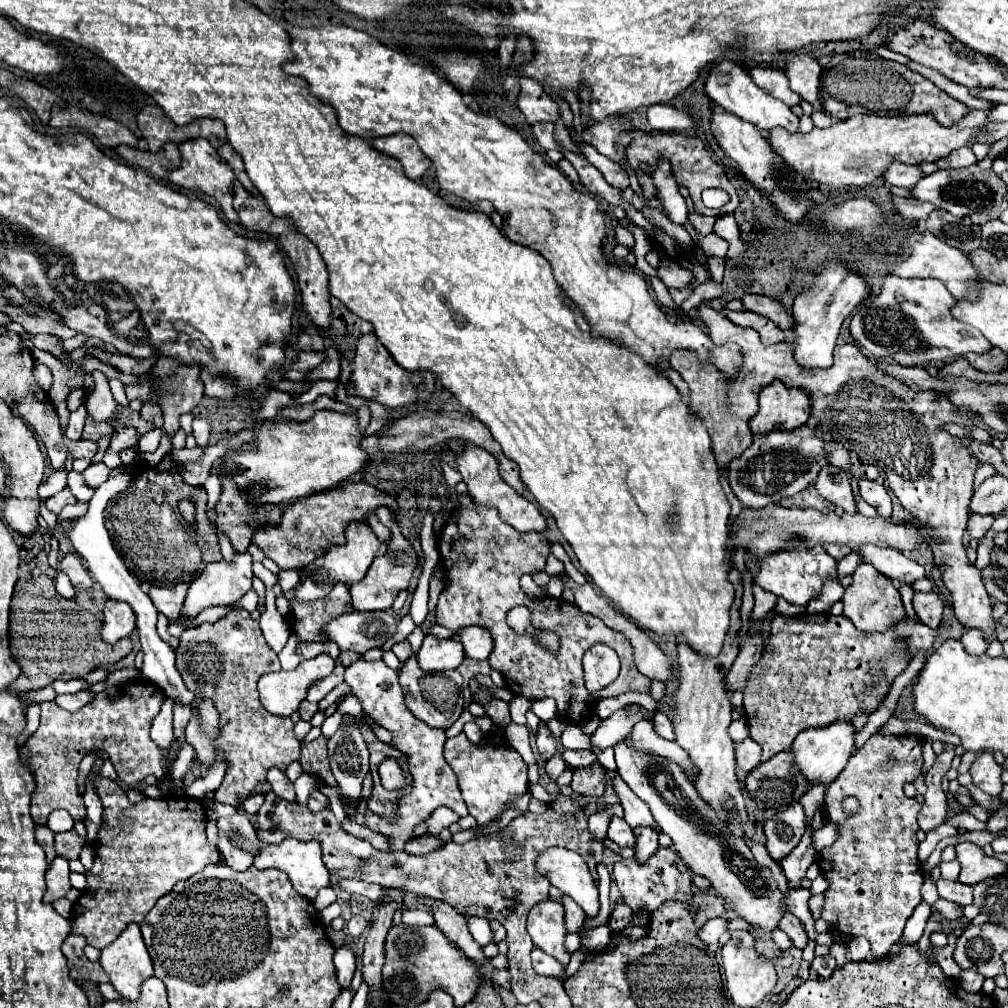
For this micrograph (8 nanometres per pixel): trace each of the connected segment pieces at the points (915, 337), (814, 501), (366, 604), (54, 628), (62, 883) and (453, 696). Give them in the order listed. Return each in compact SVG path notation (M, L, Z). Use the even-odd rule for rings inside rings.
M884 276L878 296L866 300L866 310L858 310L850 322L850 334L868 358L892 358L904 366L928 366L940 360L956 360L968 352L986 352L992 346L972 326L952 318L950 308L956 298L940 280L904 280Z
M808 486L806 490L802 490L796 496L784 498L780 504L786 506L786 508L816 508L816 510L820 510L824 514L828 514L828 512L834 510L834 506L830 506L828 500L820 498L820 494L818 494L818 490L814 486Z
M382 506L380 510L376 510L376 516L380 518L380 522L382 522L384 526L390 528L392 536L390 536L390 542L388 542L388 550L386 550L386 554L384 554L384 556L378 556L378 558L372 562L368 574L366 574L360 582L356 582L356 584L350 586L352 606L354 606L356 610L360 610L360 612L370 612L370 610L388 610L388 608L392 606L396 594L398 594L400 590L406 590L406 588L408 588L408 582L410 582L412 572L414 572L414 568L416 568L416 562L418 562L416 552L412 550L410 542L402 536L398 524L396 524L394 518L392 518L392 512L390 512L388 508Z
M28 574L18 578L10 604L10 648L22 666L22 674L10 688L14 692L30 692L58 678L84 678L94 668L112 666L132 650L132 640L124 638L114 646L104 644L100 640L100 620L92 612L84 610L74 598L62 598L50 576Z
M56 856L46 872L46 884L48 890L44 894L44 902L54 902L58 898L64 898L70 892L70 870L68 860L62 856Z
M416 626L413 632L407 637L412 649L415 653L402 662L400 670L398 670L398 678L400 678L400 686L404 690L404 698L406 698L406 706L410 708L410 712L420 718L422 722L426 722L432 728L442 728L446 730L448 726L454 724L454 720L458 720L458 716L464 710L464 696L462 696L462 676L456 670L446 670L446 672L424 672L420 670L418 662L416 662L416 651L421 647L425 635L420 626Z

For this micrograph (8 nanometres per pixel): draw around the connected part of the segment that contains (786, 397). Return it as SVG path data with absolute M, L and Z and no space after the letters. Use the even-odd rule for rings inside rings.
M774 380L758 392L758 404L758 414L748 422L754 434L800 428L810 418L806 392L794 388L790 390L780 380Z

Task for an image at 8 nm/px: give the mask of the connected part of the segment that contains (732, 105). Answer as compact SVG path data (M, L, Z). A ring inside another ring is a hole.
M732 60L716 62L708 72L704 88L706 88L706 94L718 106L722 106L724 110L732 110L732 114L752 122L760 130L770 130L772 126L784 126L788 132L796 132L798 130L798 116L790 110L790 106L786 106L782 100L774 98L772 94L768 94L760 86L756 86L754 80L750 78L748 70L742 68L740 64L732 62Z

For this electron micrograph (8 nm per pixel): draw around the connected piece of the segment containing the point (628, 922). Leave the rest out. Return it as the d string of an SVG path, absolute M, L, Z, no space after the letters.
M618 900L614 904L612 914L610 914L608 926L610 926L612 932L620 932L620 930L624 930L628 926L646 926L648 918L650 918L650 914L632 914L628 910L628 906L624 906L624 902Z

